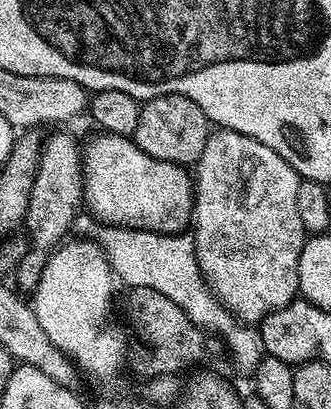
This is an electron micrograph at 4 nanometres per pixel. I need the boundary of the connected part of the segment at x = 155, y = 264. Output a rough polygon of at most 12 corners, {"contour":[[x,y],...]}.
{"contour":[[107,226],[83,235],[115,279],[168,296],[253,375],[261,329],[215,298],[189,233]]}

